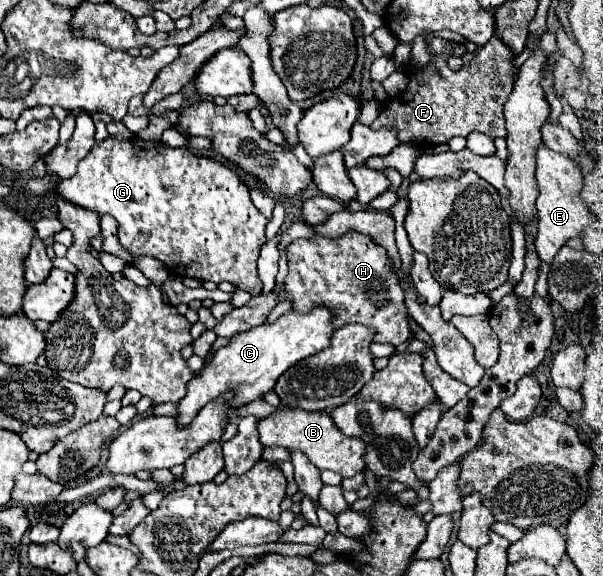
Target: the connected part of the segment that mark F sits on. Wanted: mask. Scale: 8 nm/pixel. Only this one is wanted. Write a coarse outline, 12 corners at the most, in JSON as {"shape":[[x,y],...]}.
{"shape":[[493,36],[459,72],[409,62],[371,128],[407,144],[505,138],[517,54]]}

